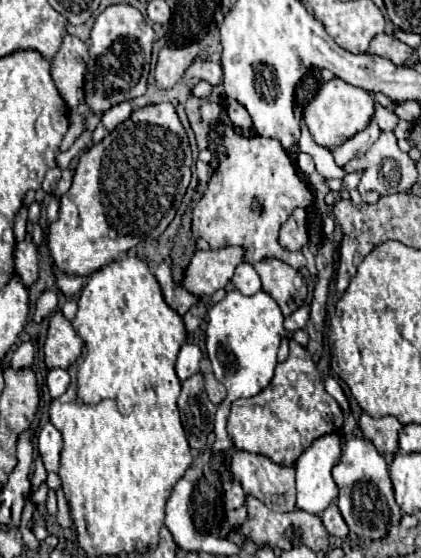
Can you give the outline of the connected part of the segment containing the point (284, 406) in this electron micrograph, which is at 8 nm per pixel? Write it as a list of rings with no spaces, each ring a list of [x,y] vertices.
[[[290,340],[290,356],[286,362],[276,366],[272,382],[256,396],[232,402],[226,430],[238,450],[264,454],[276,464],[292,466],[316,438],[342,432],[342,422],[342,410],[324,390],[322,376],[312,356],[304,346]]]

